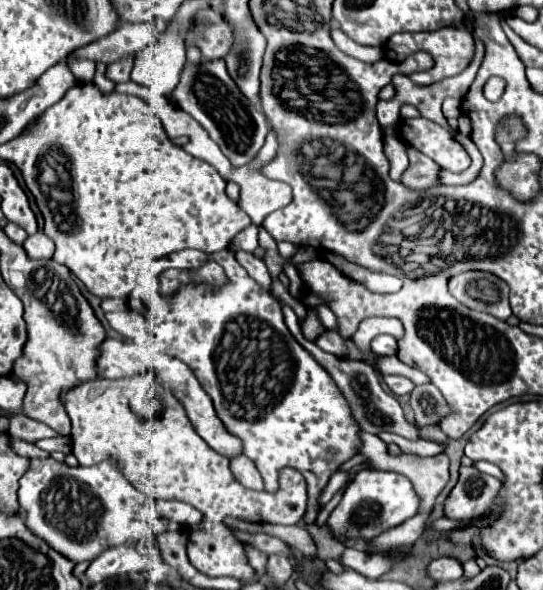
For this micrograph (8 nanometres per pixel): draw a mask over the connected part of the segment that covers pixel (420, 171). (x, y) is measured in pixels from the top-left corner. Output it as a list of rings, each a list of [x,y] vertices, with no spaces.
[[[406,146],[406,152],[410,158],[410,168],[408,168],[406,176],[402,176],[402,184],[406,184],[408,188],[414,188],[414,190],[434,186],[438,182],[440,166],[434,164],[434,160],[430,160],[422,152],[418,152],[414,146]]]

